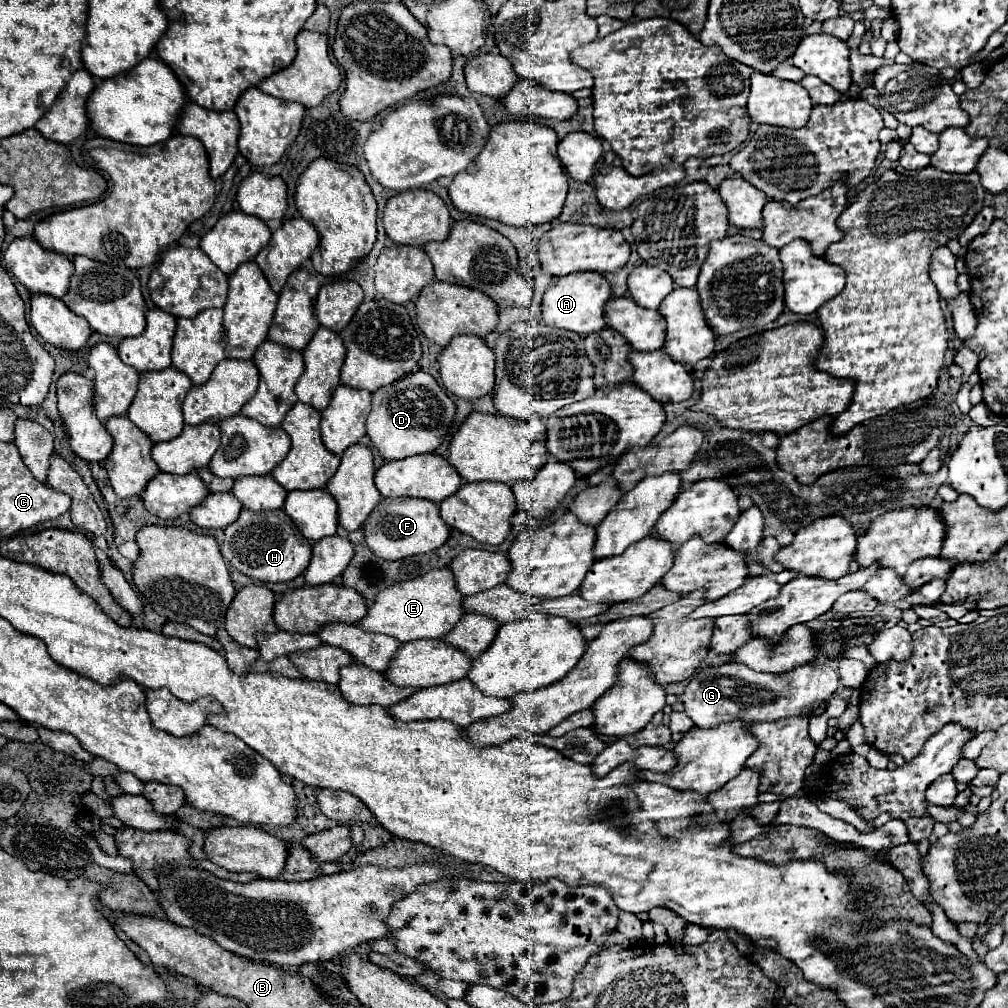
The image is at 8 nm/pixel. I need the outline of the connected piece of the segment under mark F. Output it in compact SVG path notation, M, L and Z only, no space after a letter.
M381 499L367 517L363 531L369 549L385 561L429 553L441 547L449 537L449 527L441 519L437 503L431 503L427 499Z

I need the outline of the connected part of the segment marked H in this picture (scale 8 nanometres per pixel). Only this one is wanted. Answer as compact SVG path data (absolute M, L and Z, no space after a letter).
M241 509L237 521L225 527L225 541L221 555L241 573L259 579L263 583L291 581L301 575L311 561L311 543L301 531L289 523L283 523L275 511L249 511Z

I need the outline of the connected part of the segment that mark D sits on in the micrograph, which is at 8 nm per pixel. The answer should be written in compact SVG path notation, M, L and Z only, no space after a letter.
M417 371L373 393L373 407L367 417L367 435L385 461L405 459L419 453L433 453L447 435L453 417L455 403L429 373Z

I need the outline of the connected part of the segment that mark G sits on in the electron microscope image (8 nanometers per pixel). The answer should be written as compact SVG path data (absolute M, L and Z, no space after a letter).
M727 663L715 669L705 667L697 671L681 695L685 713L701 729L729 723L733 719L743 719L747 723L777 721L783 717L799 715L807 705L831 697L839 687L837 671L821 663L801 665L781 675L755 673L755 685L747 685L743 679L753 679L753 671L741 663Z

